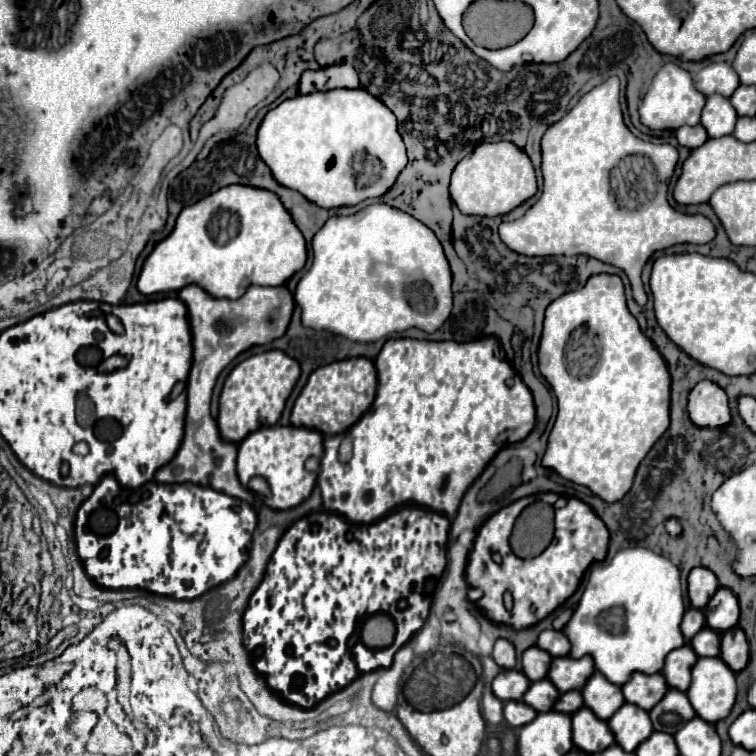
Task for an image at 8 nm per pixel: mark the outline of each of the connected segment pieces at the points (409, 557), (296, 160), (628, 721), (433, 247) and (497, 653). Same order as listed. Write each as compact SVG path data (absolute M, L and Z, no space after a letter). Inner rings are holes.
M406 506L400 508L392 514L388 514L386 518L374 522L374 524L350 524L344 516L338 516L334 512L328 510L316 510L304 518L300 518L298 522L294 522L284 536L278 542L278 548L274 550L274 556L270 558L266 576L262 580L262 584L256 588L256 592L250 598L250 604L242 616L242 648L246 648L246 656L250 656L250 668L254 668L254 676L258 676L258 680L262 680L262 684L266 684L266 688L270 688L270 696L278 696L288 704L300 706L300 708L314 708L316 704L320 704L324 698L328 698L330 694L342 690L344 686L348 686L350 682L354 682L358 676L372 672L376 668L388 668L392 664L392 656L396 654L396 648L382 648L382 650L370 650L370 656L362 656L364 644L358 640L358 636L354 636L356 632L356 622L360 622L364 616L372 616L378 612L392 612L392 610L404 610L398 608L398 604L406 602L410 598L410 594L420 594L422 598L432 598L432 592L438 584L438 580L442 578L442 572L446 568L446 544L448 544L448 530L450 530L450 520L440 514L440 512L432 512L428 508L420 508L420 506Z
M328 90L328 92L312 92L312 94L298 94L296 98L284 100L280 106L270 110L260 128L256 138L258 152L262 160L268 164L268 168L274 172L274 178L278 184L300 192L310 202L314 202L320 208L338 208L338 206L354 206L368 198L378 198L386 194L392 184L396 182L396 176L406 166L406 148L396 128L396 116L374 96L370 96L366 90ZM356 156L364 156L368 162L380 162L376 166L368 166L368 162L358 162L358 178L354 172L354 160ZM374 170L370 176L370 184L366 180L366 188L362 186L360 178L362 172Z
M628 702L622 708L618 708L618 712L608 720L608 724L614 732L616 744L620 748L626 748L626 752L634 752L638 744L652 734L648 712Z
M370 204L352 216L332 216L312 238L314 262L300 278L294 300L302 308L302 326L334 332L348 340L368 344L384 336L420 328L436 332L452 312L452 272L442 244L430 228L388 204Z
M496 640L494 650L492 650L492 658L500 668L514 668L516 664L516 654L514 654L514 646L508 640Z

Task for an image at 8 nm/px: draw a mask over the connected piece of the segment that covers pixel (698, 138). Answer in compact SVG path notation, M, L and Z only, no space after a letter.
M698 124L698 126L682 126L676 130L676 138L680 142L680 146L686 146L690 150L702 146L708 140L706 130Z

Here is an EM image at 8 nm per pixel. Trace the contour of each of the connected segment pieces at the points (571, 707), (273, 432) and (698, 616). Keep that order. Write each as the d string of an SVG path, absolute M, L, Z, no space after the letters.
M570 690L570 692L560 694L558 702L554 704L554 710L556 710L556 712L564 712L564 714L574 714L574 712L580 710L582 706L584 706L582 694L580 694L578 690Z
M266 426L252 434L248 434L238 444L238 478L246 486L252 476L262 476L268 480L270 496L262 498L266 506L274 510L288 510L304 502L314 484L316 484L316 472L308 472L304 468L306 460L310 456L320 458L322 456L322 434L318 430L310 428L296 428L296 426Z
M690 608L684 614L684 620L682 620L682 634L686 636L686 640L690 640L694 634L698 634L704 628L704 624L706 624L704 612L696 610L696 608Z

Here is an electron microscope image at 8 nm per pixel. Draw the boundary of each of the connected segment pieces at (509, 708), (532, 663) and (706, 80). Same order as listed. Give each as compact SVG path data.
M506 702L504 704L504 718L506 718L506 724L512 728L522 728L522 726L530 724L536 716L538 716L538 712L534 712L534 708L530 708L524 702Z
M538 646L528 648L522 654L522 672L524 672L524 676L530 682L544 680L546 678L546 672L550 668L550 660L552 660L552 656L546 650L540 650Z
M714 62L714 64L704 66L694 76L694 86L704 96L722 94L722 96L730 98L732 92L740 86L740 80L738 80L738 74L734 72L734 68L730 64L726 64L726 62Z

